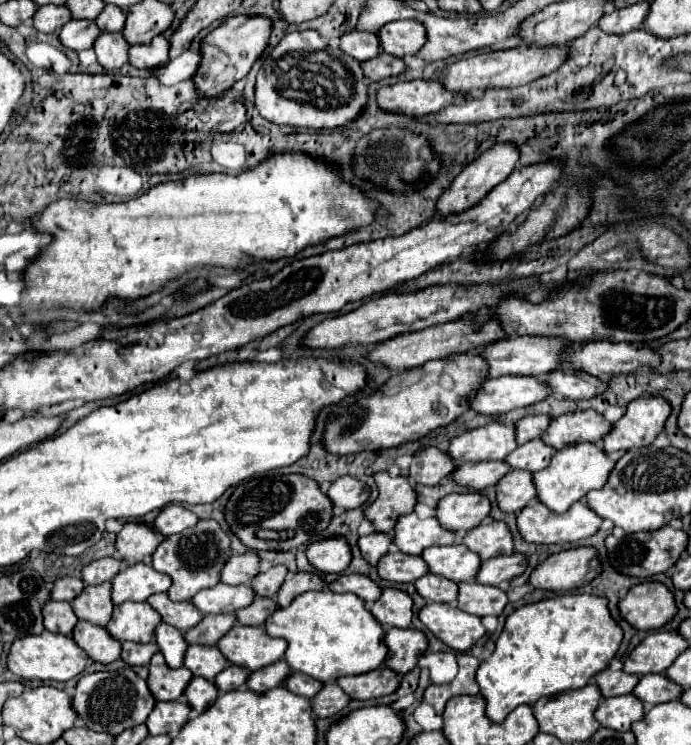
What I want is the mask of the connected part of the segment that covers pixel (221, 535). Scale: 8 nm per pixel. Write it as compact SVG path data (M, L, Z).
M200 519L194 527L184 529L184 533L166 537L152 555L152 567L172 577L172 587L168 591L168 597L172 601L190 601L198 591L210 589L220 583L222 567L230 555L230 535L220 527L218 521Z

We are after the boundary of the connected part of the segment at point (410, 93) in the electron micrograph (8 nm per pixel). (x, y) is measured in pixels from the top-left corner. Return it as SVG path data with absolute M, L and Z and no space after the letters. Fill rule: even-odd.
M408 81L384 87L378 91L378 105L384 111L404 113L410 117L424 117L454 103L454 95L440 85L440 81Z

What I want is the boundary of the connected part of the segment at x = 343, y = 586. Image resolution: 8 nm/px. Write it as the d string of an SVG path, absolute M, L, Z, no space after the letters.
M342 575L334 583L330 583L330 591L334 591L334 593L354 593L360 599L364 599L364 603L368 603L368 605L378 601L378 597L382 593L378 583L374 583L366 575Z

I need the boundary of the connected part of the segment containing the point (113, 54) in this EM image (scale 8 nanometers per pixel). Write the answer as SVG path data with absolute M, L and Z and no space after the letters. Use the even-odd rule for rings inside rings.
M102 33L94 43L98 63L108 71L116 71L128 63L128 49L130 45L122 33Z

